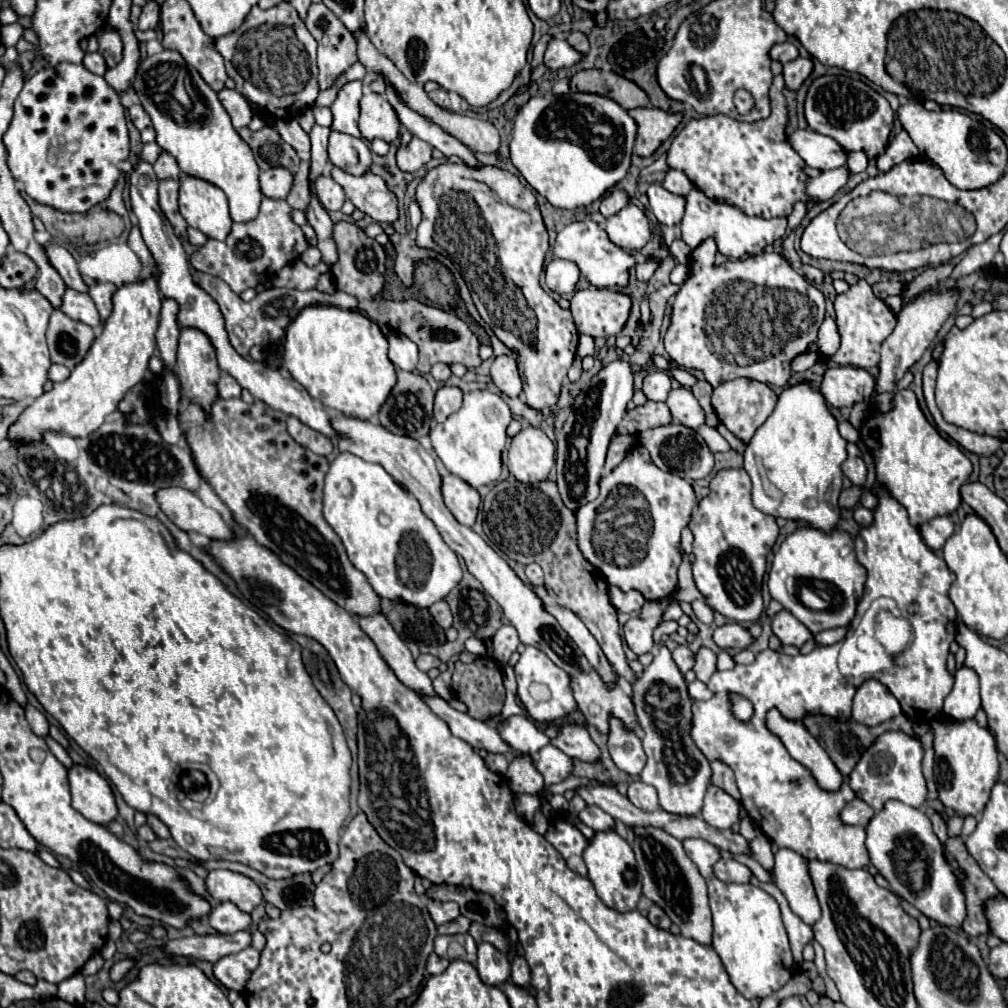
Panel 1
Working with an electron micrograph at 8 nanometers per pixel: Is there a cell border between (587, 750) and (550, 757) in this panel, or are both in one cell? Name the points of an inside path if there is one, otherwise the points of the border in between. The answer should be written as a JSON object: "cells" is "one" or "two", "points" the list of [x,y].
{"cells":"two","points":[[550,743],[552,746],[555,746],[556,748],[562,750],[564,754],[571,756],[573,759]]}

